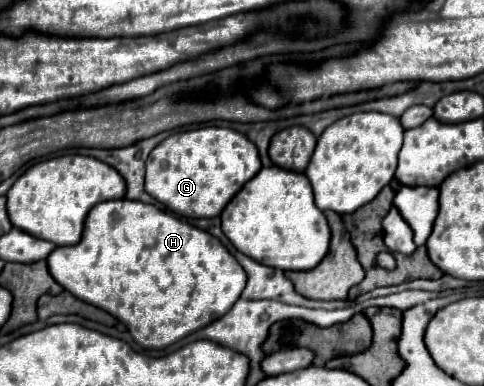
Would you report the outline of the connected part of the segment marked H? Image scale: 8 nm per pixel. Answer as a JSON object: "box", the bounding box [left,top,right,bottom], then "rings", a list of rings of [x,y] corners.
{"box":[46,200,246,350],"rings":[[[108,200],[94,206],[86,218],[82,240],[74,246],[58,246],[46,262],[52,278],[64,290],[122,320],[132,338],[150,350],[166,348],[226,314],[246,284],[246,272],[218,238],[150,204],[130,200]]]}

